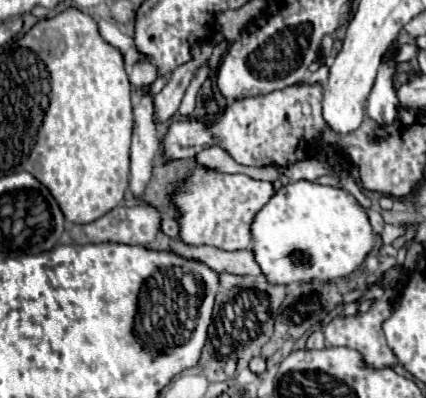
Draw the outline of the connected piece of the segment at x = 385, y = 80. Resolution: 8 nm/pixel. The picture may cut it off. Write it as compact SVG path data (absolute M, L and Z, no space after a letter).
M382 61L374 89L370 91L370 101L368 101L368 117L376 121L378 127L390 125L396 119L400 109L392 79L394 79L394 63Z

